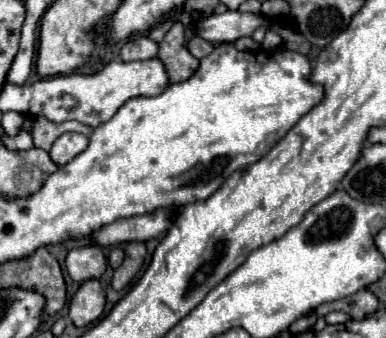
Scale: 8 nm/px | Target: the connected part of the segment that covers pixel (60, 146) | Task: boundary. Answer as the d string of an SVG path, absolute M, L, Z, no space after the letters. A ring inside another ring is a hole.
M66 132L62 134L50 150L50 158L54 164L64 166L68 164L74 156L78 156L80 152L84 152L84 148L88 146L88 136L84 134L76 134L76 132Z

